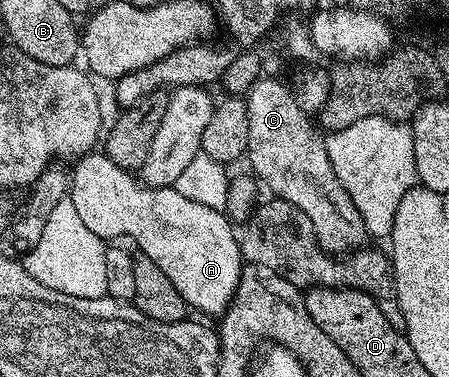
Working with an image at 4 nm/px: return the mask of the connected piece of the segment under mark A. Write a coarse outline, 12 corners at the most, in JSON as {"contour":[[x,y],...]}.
{"contour":[[105,153],[68,197],[103,241],[127,235],[187,308],[221,316],[244,260],[219,208],[147,187]]}

